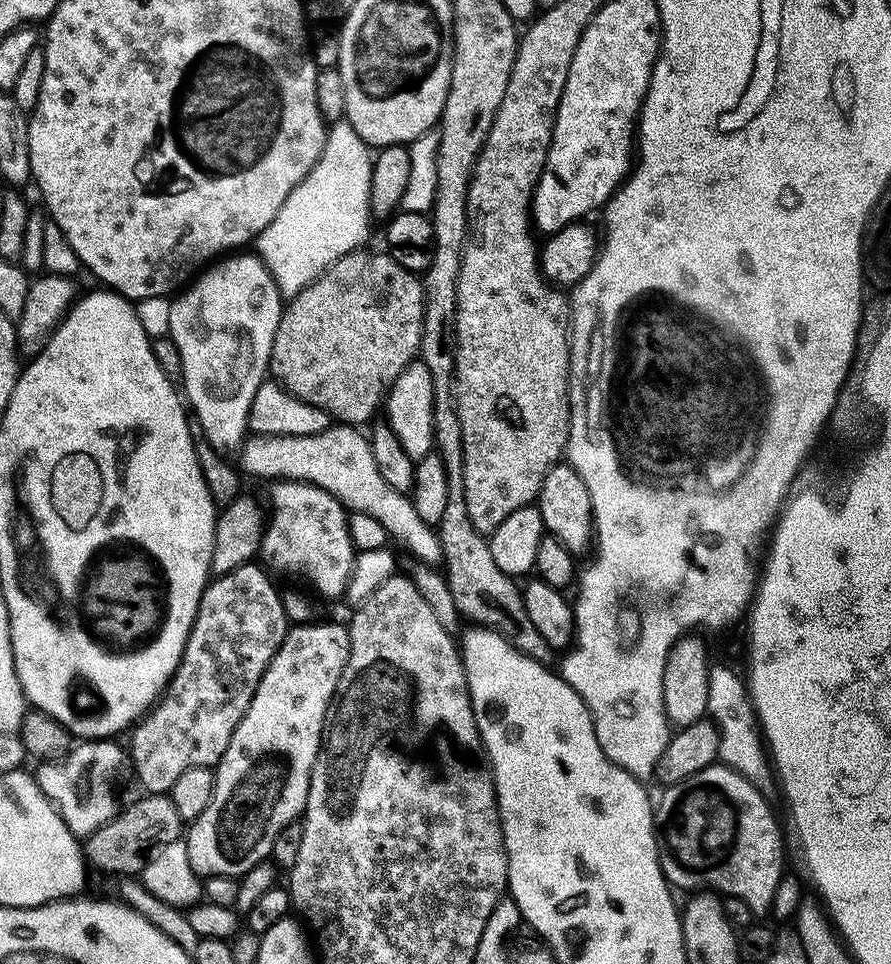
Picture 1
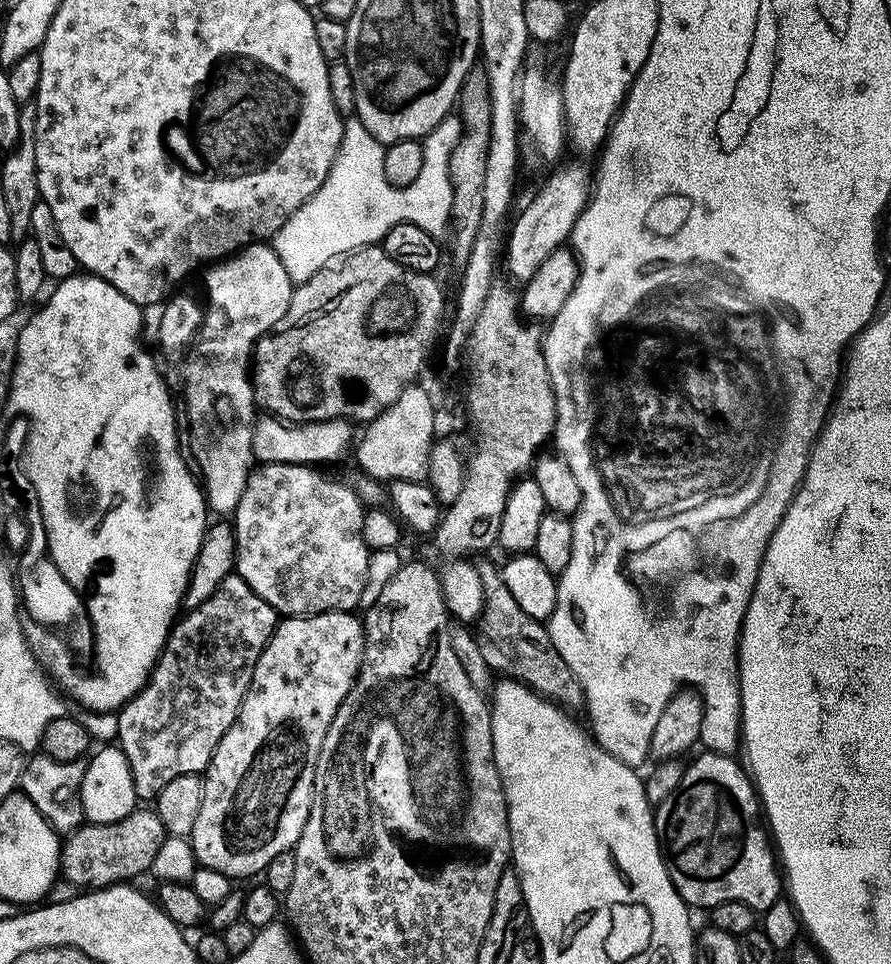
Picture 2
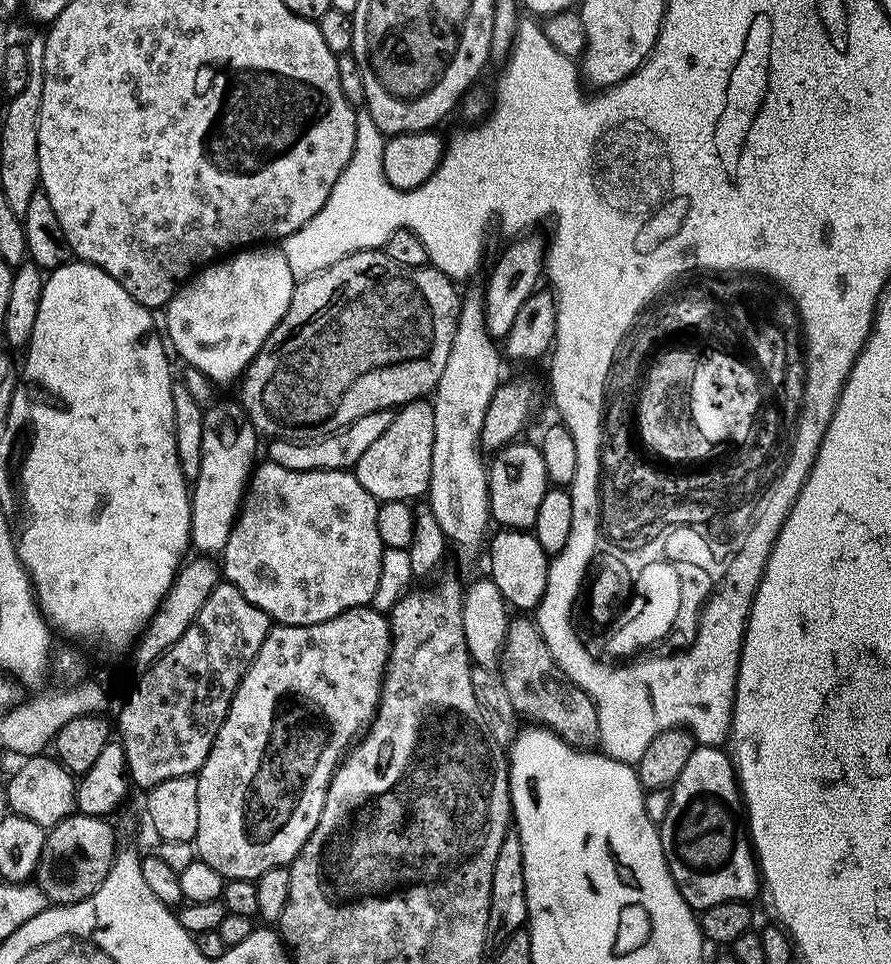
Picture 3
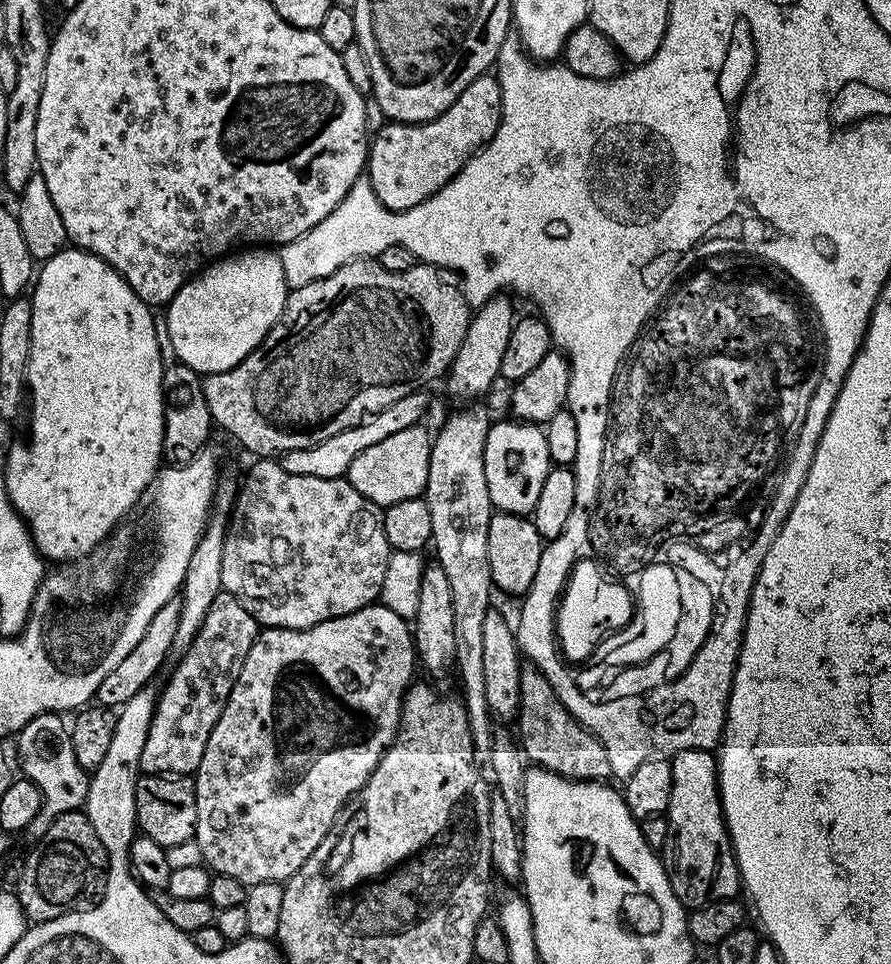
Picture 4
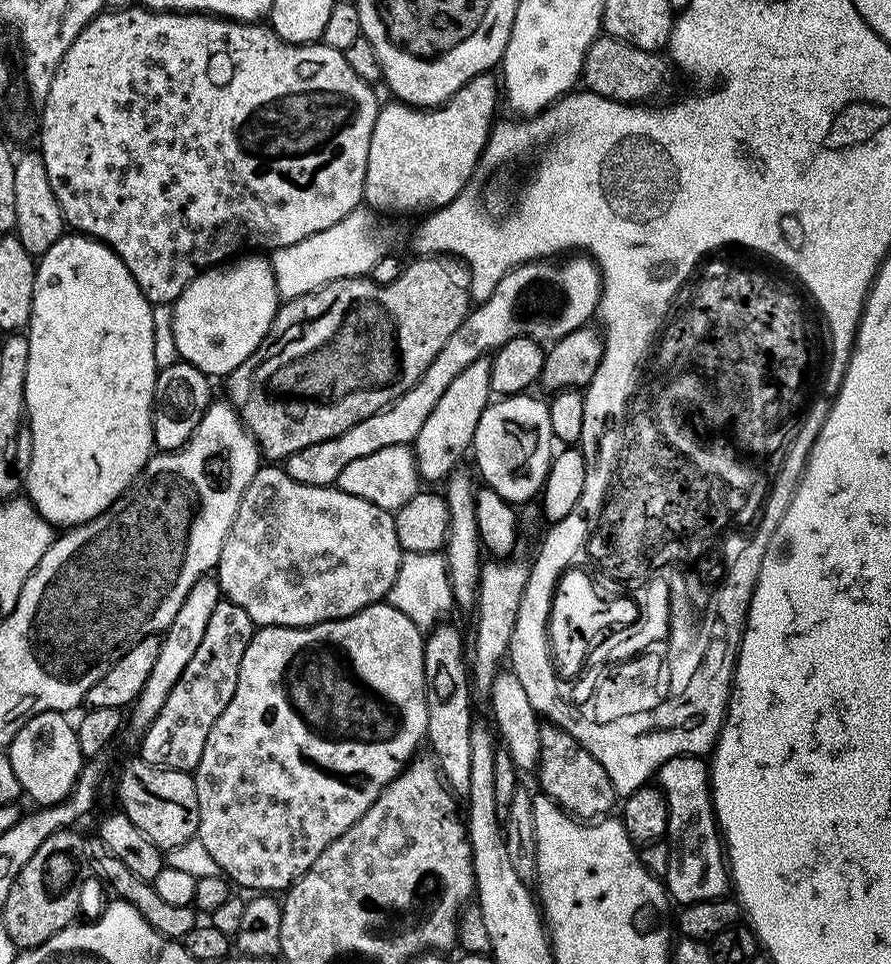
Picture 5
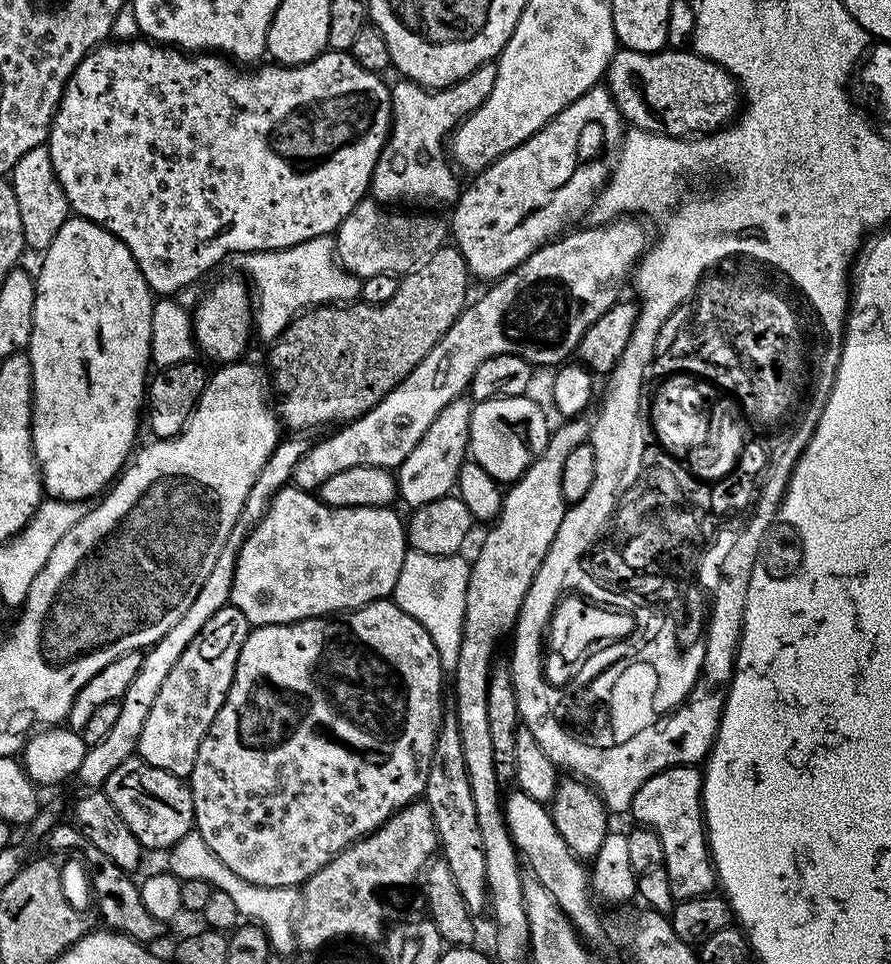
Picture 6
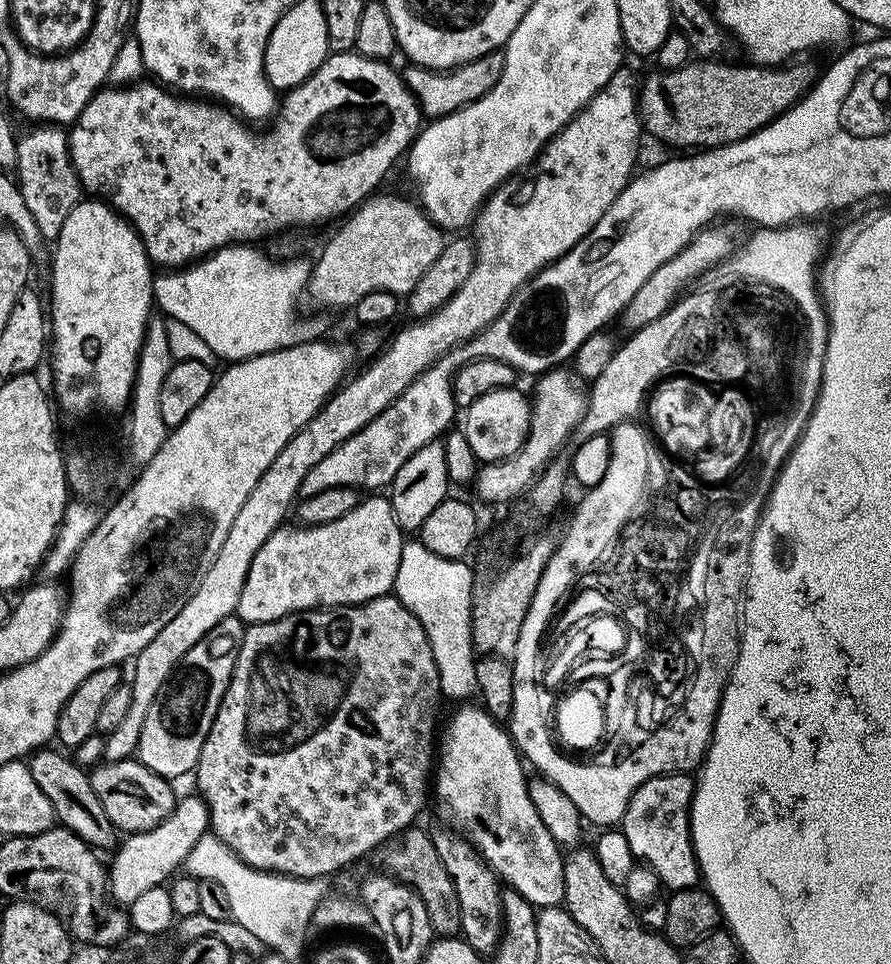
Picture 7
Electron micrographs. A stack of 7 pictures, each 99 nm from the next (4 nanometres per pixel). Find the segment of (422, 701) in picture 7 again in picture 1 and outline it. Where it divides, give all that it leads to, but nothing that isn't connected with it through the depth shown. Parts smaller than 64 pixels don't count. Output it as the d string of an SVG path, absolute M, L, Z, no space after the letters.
M316 623L289 627L282 646L278 646L278 654L274 654L270 666L266 666L266 674L262 674L258 690L254 690L254 698L230 738L230 746L226 746L226 754L222 754L220 763L214 769L216 781L210 806L202 810L197 820L191 821L186 832L190 866L194 866L201 878L239 878L255 864L265 863L271 857L274 838L278 838L278 834L288 824L299 821L304 815L326 710L350 658L350 634L347 627L343 623Z

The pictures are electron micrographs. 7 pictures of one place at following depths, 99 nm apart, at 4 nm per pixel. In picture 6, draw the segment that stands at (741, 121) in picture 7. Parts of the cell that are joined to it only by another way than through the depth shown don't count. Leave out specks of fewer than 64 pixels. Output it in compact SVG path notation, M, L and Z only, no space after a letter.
M621 47L608 63L606 87L631 127L665 136L692 138L717 131L735 120L742 108L736 79L695 50L639 52Z

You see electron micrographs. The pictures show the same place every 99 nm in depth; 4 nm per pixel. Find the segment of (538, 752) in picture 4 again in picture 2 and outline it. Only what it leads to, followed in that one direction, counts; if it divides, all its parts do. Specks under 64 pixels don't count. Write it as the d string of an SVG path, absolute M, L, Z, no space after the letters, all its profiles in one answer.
M479 561L476 564L478 578L482 580L482 594L484 595L484 609L480 612L478 621L478 635L476 641L482 650L482 658L486 658L486 666L490 666L493 673L509 680L516 680L534 690L539 696L554 704L559 704L565 710L584 708L584 691L574 678L574 670L566 666L562 654L558 654L558 646L550 638L547 627L541 621L530 618L518 601L506 590L506 582L500 577L500 568L490 561Z

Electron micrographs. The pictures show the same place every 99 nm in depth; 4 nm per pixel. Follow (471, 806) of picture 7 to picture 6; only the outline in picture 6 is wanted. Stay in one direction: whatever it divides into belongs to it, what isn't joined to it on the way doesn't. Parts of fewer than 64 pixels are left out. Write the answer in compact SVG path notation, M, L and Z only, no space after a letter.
M516 790L513 793L512 797L507 797L504 815L508 819L508 829L516 844L517 853L526 861L538 882L542 882L542 886L546 886L546 890L550 890L550 894L558 898L558 906L562 906L581 937L598 935L600 916L588 897L588 872L584 869L587 867L568 849L562 834L558 834L551 811L538 801L531 800L525 792Z

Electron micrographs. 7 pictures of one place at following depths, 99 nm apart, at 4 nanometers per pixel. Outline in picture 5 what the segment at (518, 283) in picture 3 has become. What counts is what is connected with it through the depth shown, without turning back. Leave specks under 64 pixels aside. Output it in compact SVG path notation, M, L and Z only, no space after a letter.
M481 358L474 361L450 386L446 386L446 394L438 398L434 410L430 410L430 418L426 418L422 430L418 430L418 438L414 442L416 465L421 481L447 481L453 472L461 467L460 459L469 455L474 430L478 430L478 418L488 409L490 397L493 395L490 386L491 359Z

